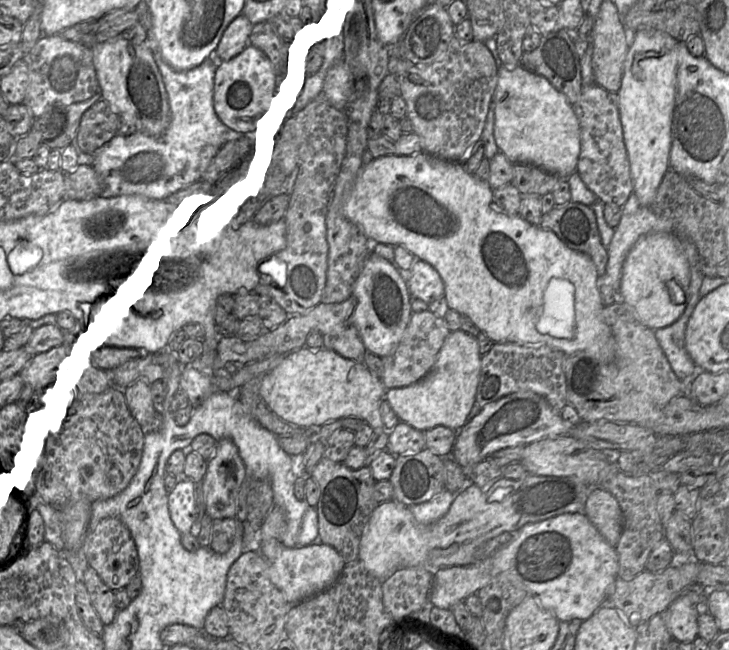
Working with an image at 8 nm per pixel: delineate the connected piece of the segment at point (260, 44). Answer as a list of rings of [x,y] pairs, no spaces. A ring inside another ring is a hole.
[[[268,21],[260,22],[253,26],[249,43],[268,57],[279,86],[279,79],[282,76],[285,63],[285,45]]]

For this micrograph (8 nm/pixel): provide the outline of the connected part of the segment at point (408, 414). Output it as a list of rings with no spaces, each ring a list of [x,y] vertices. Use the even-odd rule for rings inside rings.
[[[461,330],[450,331],[431,371],[417,383],[387,390],[385,399],[399,420],[416,430],[425,432],[436,426],[445,426],[458,432],[466,424],[476,402],[481,357],[475,336]]]

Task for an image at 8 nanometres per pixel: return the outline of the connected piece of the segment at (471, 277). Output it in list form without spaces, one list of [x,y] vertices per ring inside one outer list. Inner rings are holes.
[[[424,151],[374,158],[361,168],[343,212],[347,219],[360,227],[367,239],[403,246],[416,259],[433,266],[444,283],[444,299],[449,309],[469,317],[494,343],[545,345],[565,355],[583,351],[600,362],[615,360],[615,341],[611,326],[602,320],[604,305],[592,259],[568,248],[554,232],[532,225],[519,215],[508,215],[497,209],[488,182],[467,172],[459,162],[446,161]],[[552,278],[565,279],[575,287],[575,327],[571,339],[555,338],[536,330],[536,322],[542,314],[544,292]]]

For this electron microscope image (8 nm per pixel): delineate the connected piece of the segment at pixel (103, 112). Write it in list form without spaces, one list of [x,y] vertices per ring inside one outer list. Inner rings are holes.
[[[100,100],[82,117],[76,138],[78,150],[96,155],[119,135],[120,126],[121,117],[106,101]]]

